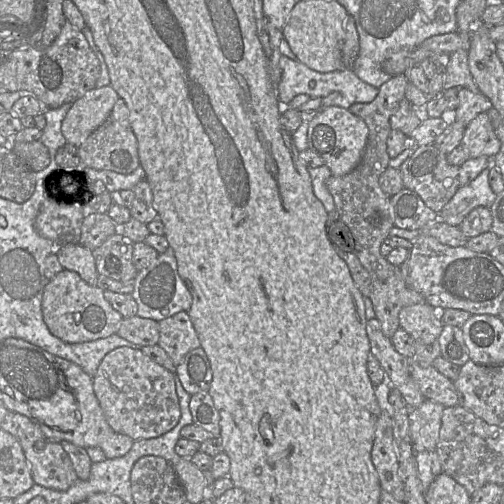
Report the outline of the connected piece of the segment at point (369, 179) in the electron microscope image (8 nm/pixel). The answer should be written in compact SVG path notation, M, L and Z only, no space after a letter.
M405 75L392 76L380 88L370 103L352 104L349 110L363 119L368 127L368 139L359 165L344 176L331 176L326 186L333 196L339 219L351 230L355 238L355 254L371 277L371 299L376 318L381 323L384 335L391 339L400 328L399 313L406 307L426 303L424 297L405 282L400 267L389 263L380 252L383 241L394 227L391 197L380 187L379 179L389 167L387 139L392 130L390 118L405 98L409 81Z

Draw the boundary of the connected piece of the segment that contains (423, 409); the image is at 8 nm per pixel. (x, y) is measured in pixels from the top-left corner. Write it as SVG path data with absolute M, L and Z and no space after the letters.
M426 399L409 414L409 432L414 452L436 451L444 406Z

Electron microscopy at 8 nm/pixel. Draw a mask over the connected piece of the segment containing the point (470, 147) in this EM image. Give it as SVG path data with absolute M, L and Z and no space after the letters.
M487 112L477 115L467 126L460 144L470 158L493 158L501 148Z

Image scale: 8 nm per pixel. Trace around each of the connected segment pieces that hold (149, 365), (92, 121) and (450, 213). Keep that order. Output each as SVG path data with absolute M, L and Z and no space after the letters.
M123 346L106 354L93 377L93 389L110 427L134 441L159 437L180 420L173 374L139 349Z
M104 86L87 91L72 102L61 124L61 132L67 143L81 146L105 122L118 99L111 86Z
M486 167L471 183L460 186L451 200L438 213L438 220L459 226L476 207L490 207L496 198L489 184L490 167Z

